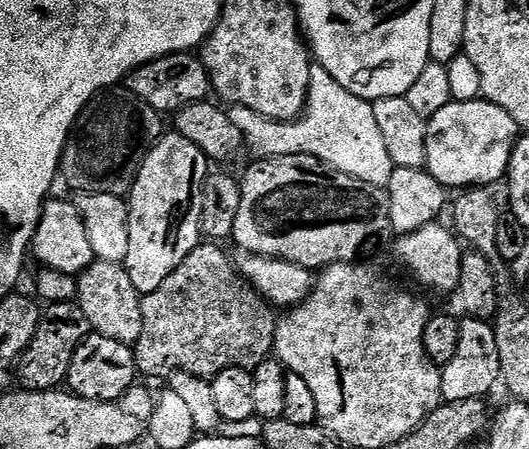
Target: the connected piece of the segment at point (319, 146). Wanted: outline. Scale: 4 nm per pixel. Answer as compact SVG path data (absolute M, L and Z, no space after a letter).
M314 64L310 68L310 87L306 108L301 118L292 122L277 122L252 112L252 108L230 106L232 124L240 130L245 149L254 153L255 159L276 156L316 156L332 168L348 176L356 176L373 186L385 187L392 180L395 164L388 156L388 147L376 124L374 103L360 96L352 96L348 88L336 84L324 67Z

